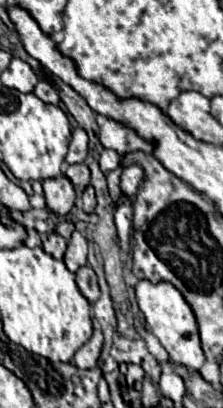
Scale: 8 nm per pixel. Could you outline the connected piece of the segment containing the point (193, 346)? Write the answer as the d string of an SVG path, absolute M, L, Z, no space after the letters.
M140 280L136 286L136 300L138 300L138 306L140 306L144 318L146 318L146 324L150 326L152 334L160 340L160 344L170 354L170 360L186 366L190 372L196 372L198 368L202 368L206 358L200 348L200 334L198 334L198 326L196 326L196 316L192 314L192 308L188 306L188 302L180 294L180 290L176 290L176 286L172 286L170 282Z

